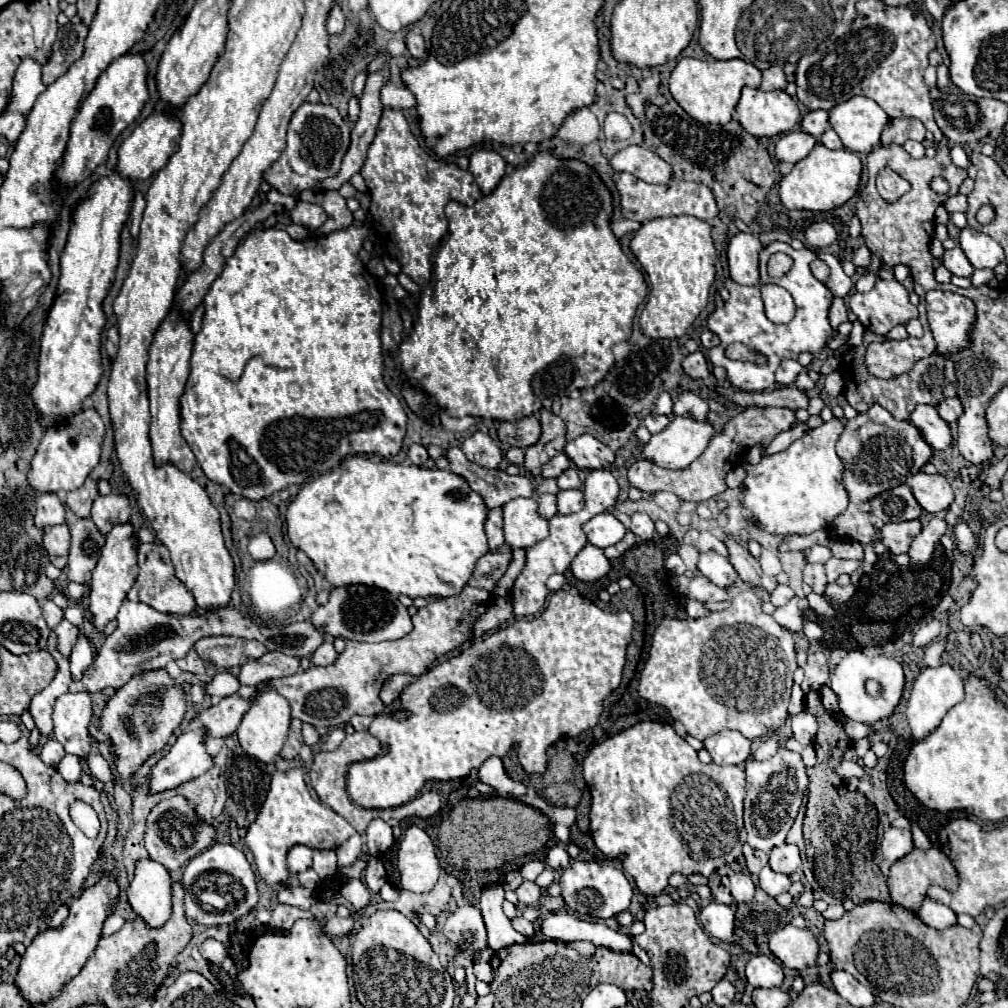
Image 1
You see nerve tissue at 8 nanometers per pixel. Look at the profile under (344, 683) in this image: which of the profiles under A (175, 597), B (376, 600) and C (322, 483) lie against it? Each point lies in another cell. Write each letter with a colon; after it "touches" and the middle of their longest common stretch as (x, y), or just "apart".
A: apart
B: touches (384, 640)
C: touches (458, 593)

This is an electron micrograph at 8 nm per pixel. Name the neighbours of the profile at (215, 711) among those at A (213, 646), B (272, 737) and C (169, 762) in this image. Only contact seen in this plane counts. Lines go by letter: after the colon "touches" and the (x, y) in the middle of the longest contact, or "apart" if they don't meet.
A: apart
B: touches (244, 715)
C: touches (204, 728)

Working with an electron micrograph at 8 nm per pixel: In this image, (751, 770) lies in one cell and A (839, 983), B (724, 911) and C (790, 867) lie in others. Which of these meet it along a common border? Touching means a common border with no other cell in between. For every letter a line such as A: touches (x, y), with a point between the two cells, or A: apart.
A: apart
B: apart
C: touches (775, 846)

